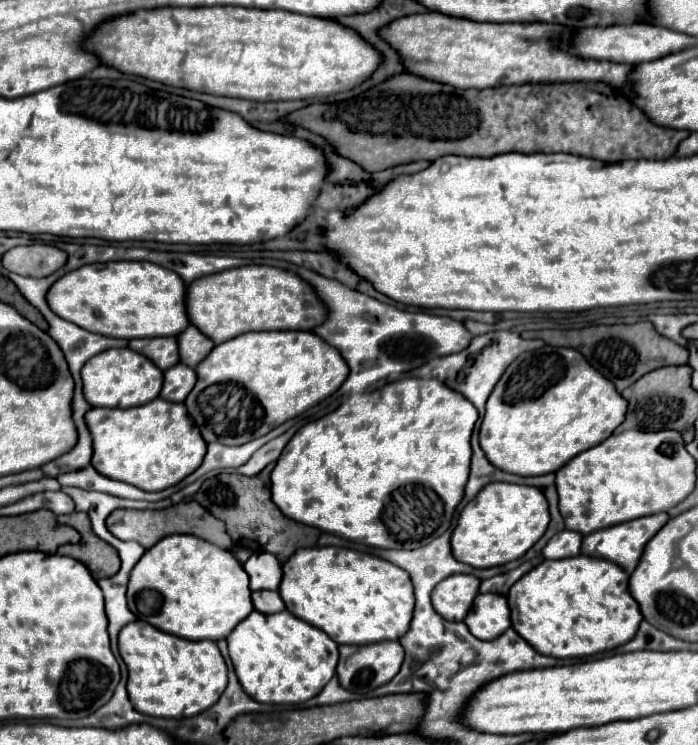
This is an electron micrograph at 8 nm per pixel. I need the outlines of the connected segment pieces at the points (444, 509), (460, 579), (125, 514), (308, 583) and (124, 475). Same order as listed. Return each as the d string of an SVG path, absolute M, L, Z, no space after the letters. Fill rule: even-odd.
M400 378L394 382L384 384L382 388L364 392L364 394L354 394L350 396L342 406L338 406L334 412L322 416L320 420L308 422L306 426L302 426L292 440L286 444L286 448L282 450L282 456L276 462L276 468L270 474L270 490L272 490L272 500L274 504L282 510L282 514L286 514L288 518L308 524L308 526L316 526L324 532L342 536L346 540L356 540L368 546L376 546L376 548L394 548L394 550L414 550L414 548L422 548L426 544L430 544L430 540L442 536L452 520L454 508L458 506L458 502L464 496L464 486L470 474L470 456L472 456L472 446L470 446L470 436L472 436L472 428L478 420L478 412L476 408L458 392L446 388L440 380L422 380L422 378Z
M454 574L442 580L432 590L432 606L442 618L460 622L466 618L470 604L478 594L478 586L480 586L478 578L468 574Z
M180 502L176 506L170 506L166 510L118 510L112 512L106 520L106 528L118 538L118 540L134 540L142 544L144 548L152 548L158 540L170 536L170 534L192 534L200 536L202 540L208 540L224 550L232 548L234 540L228 536L224 524L208 514L198 502Z
M336 546L300 548L282 564L282 574L278 592L286 610L324 630L336 644L398 640L408 632L414 588L410 576L388 560Z
M154 398L148 404L126 410L90 408L84 420L94 444L90 464L98 468L102 476L122 480L146 492L160 492L176 486L202 464L206 454L206 442L198 428L194 428L184 404L170 406L162 398Z

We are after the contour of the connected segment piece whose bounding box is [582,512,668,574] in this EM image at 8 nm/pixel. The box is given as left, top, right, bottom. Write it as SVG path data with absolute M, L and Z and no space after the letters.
M660 512L660 514L652 514L652 516L644 516L644 518L636 518L624 524L616 524L598 532L592 532L590 536L584 536L582 540L582 554L584 556L596 556L596 558L604 558L610 560L614 564L618 564L620 568L624 568L628 574L634 572L634 568L638 566L638 560L644 552L646 542L668 522L668 514Z

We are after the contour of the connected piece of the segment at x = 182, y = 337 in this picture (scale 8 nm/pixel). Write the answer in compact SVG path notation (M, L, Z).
M188 326L184 332L178 334L178 354L180 354L180 364L186 364L194 368L208 352L214 348L214 342L206 338L196 326Z

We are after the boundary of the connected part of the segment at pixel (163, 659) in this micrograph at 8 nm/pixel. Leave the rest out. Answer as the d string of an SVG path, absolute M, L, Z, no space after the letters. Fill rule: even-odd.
M142 620L126 624L118 634L120 656L130 670L130 702L142 714L156 718L190 718L222 696L228 678L226 662L212 640L186 640L166 634Z

